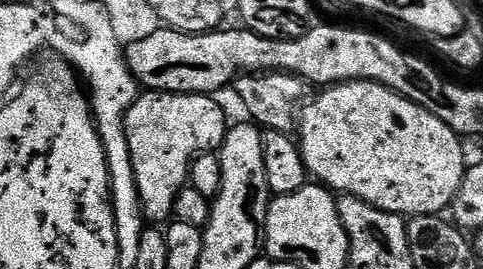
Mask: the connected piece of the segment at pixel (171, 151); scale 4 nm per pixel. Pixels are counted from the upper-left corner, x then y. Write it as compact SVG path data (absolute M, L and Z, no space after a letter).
M146 91L126 111L128 149L132 153L132 169L136 173L138 196L147 220L171 218L176 197L187 186L190 165L195 158L219 150L228 130L224 109L217 98L208 95L177 95L171 91Z

